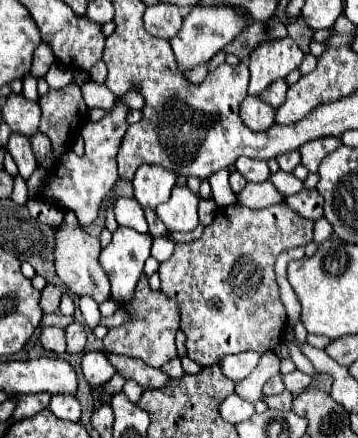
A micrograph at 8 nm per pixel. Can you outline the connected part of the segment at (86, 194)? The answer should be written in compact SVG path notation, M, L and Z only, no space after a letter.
M118 98L114 108L104 118L100 118L98 122L88 122L82 128L84 156L78 156L72 150L68 150L64 158L58 158L58 162L54 162L52 168L46 172L44 190L40 192L38 200L54 204L56 208L72 210L82 226L90 226L98 218L104 196L112 190L112 186L118 180L116 152L128 130L126 116L128 116L128 106L122 98Z

